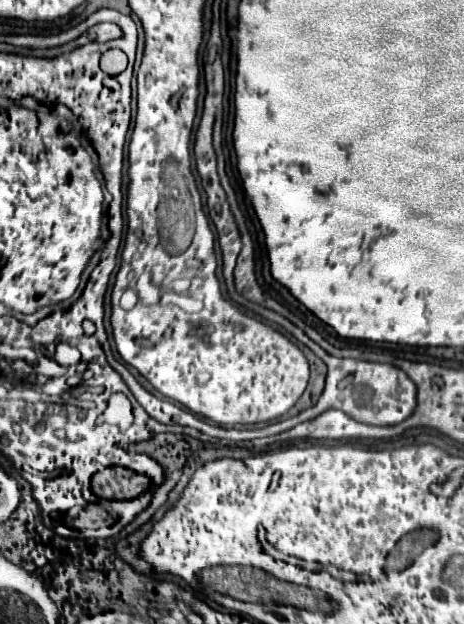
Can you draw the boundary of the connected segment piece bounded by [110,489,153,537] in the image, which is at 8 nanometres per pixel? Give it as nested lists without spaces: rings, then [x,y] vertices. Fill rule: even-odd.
[[[149,489],[145,495],[137,497],[137,499],[111,501],[110,506],[115,510],[115,513],[119,513],[119,521],[115,523],[115,529],[111,529],[111,537],[117,535],[121,529],[125,529],[143,509],[147,509],[151,497],[153,497],[153,491]]]

